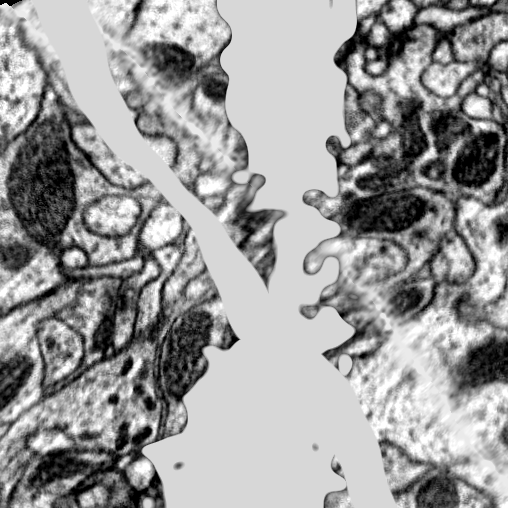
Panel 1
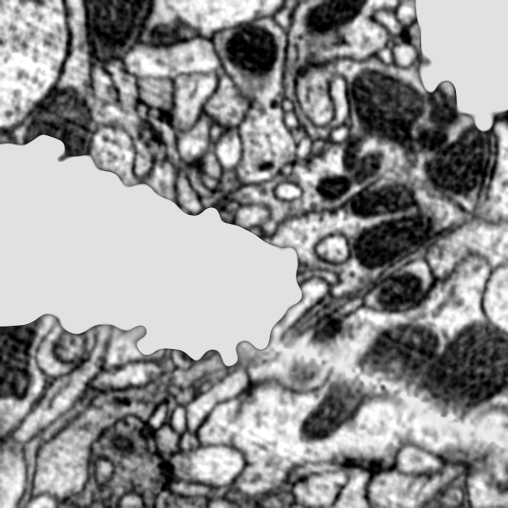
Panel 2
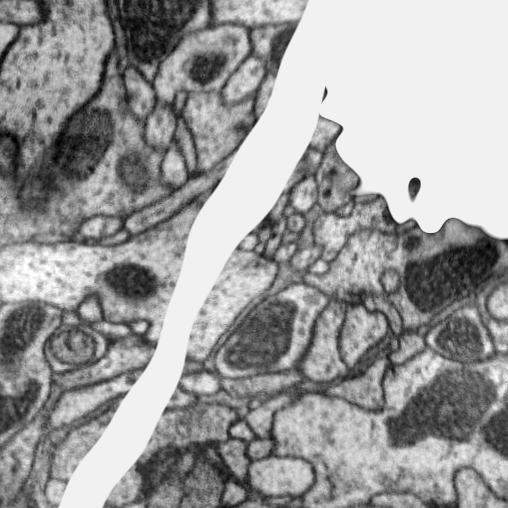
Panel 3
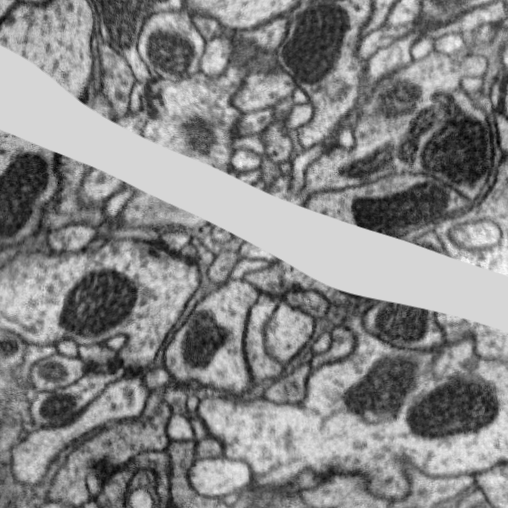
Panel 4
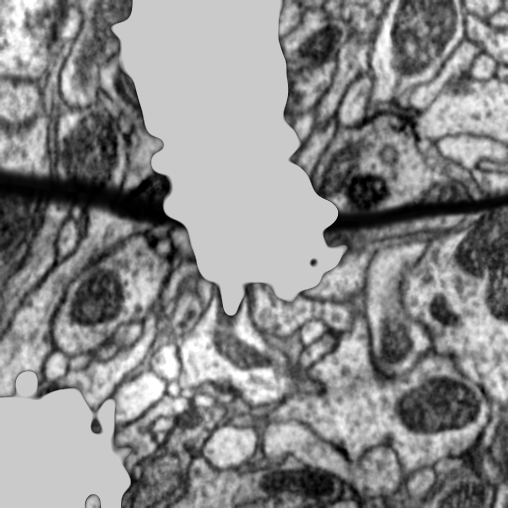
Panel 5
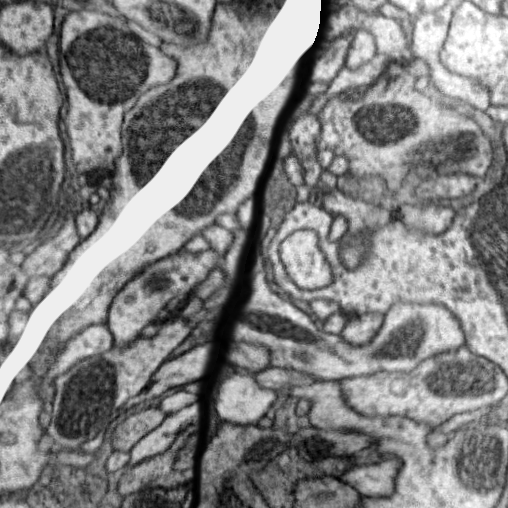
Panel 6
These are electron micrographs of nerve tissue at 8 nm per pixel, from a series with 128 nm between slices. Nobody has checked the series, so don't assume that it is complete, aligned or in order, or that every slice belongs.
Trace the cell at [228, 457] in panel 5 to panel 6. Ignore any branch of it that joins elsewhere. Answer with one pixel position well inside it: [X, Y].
[243, 401]

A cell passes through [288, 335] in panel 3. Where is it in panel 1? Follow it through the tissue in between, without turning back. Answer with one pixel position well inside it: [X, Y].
[190, 342]

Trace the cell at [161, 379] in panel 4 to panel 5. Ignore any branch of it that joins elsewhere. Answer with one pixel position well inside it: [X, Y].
[166, 363]

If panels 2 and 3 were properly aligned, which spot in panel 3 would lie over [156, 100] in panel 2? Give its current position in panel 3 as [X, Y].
[190, 108]

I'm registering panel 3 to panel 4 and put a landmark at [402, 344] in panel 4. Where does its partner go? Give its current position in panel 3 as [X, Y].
[461, 366]

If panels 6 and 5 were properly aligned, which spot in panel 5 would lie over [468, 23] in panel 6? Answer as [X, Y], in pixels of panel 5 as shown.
[451, 87]

